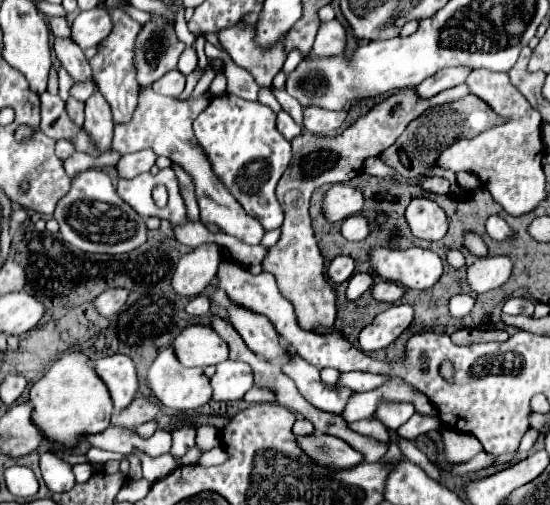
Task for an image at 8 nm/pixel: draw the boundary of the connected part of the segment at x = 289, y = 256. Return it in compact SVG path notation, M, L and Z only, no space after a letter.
M412 89L398 91L336 137L322 137L304 131L290 141L294 155L276 187L278 203L284 209L284 225L280 227L278 243L270 247L262 261L262 271L268 271L276 277L280 293L294 305L296 321L302 329L310 329L318 323L330 327L336 319L334 287L324 275L324 259L320 255L308 217L308 205L314 189L322 187L324 183L346 183L356 177L362 171L366 157L376 157L394 145L408 123L418 117L418 111L426 109L430 107L418 107L418 99L414 99Z

